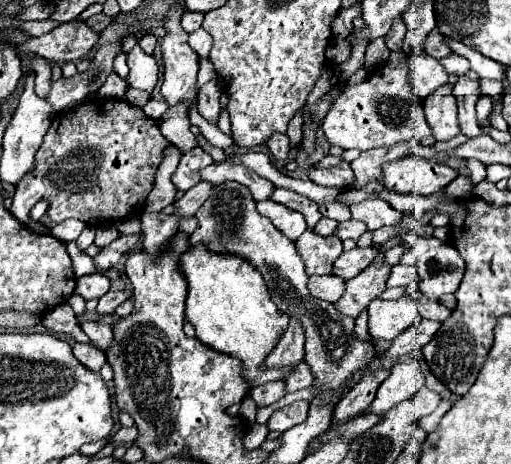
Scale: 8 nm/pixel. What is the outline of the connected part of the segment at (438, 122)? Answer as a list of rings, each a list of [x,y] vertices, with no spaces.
[[[442,84],[442,88],[436,88],[434,94],[424,98],[424,112],[436,140],[450,140],[460,132],[456,120],[456,100],[450,84]]]

